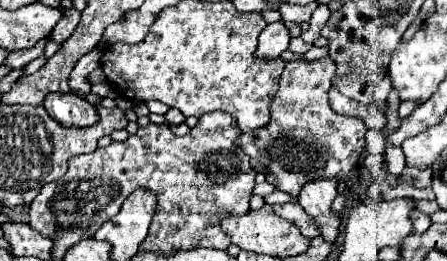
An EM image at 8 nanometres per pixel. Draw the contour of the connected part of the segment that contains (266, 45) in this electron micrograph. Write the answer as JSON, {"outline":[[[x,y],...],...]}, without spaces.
{"outline":[[[282,21],[270,23],[260,35],[260,45],[256,55],[276,59],[282,51],[288,49],[288,41],[290,41],[290,31],[286,29],[286,25]]]}

